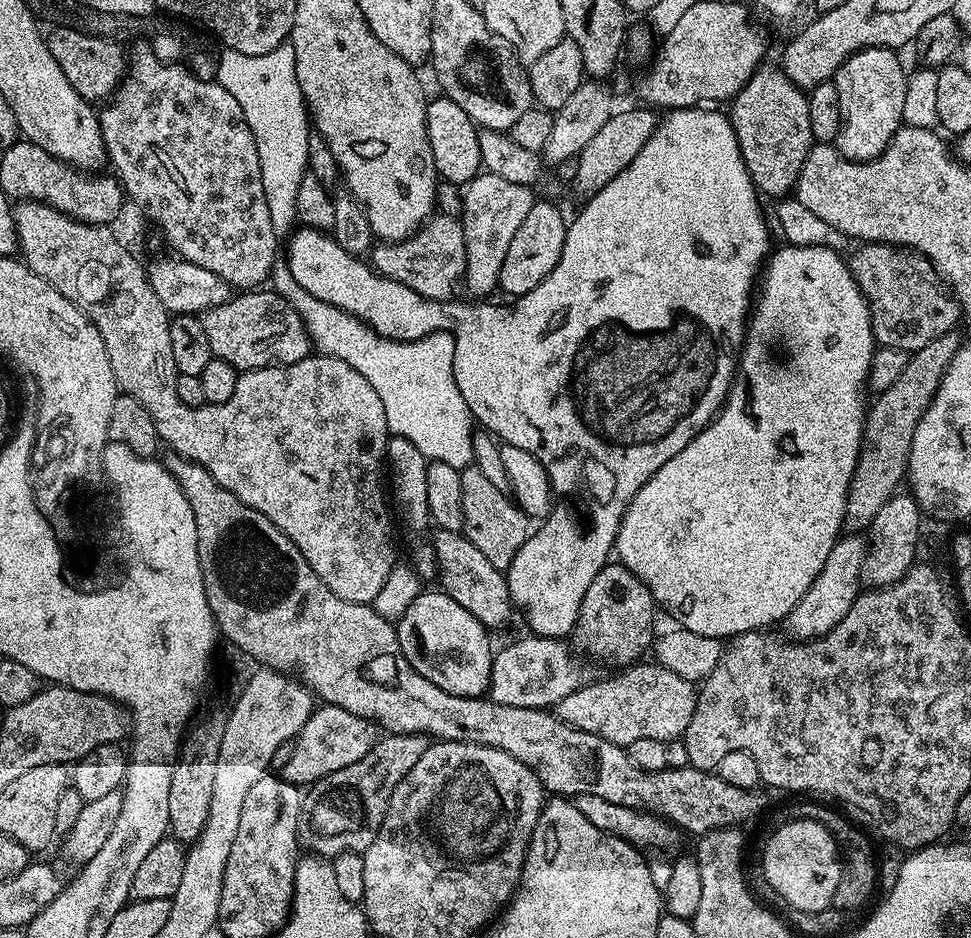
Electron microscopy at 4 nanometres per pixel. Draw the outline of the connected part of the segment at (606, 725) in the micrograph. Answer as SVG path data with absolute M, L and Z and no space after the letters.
M637 662L625 667L617 676L585 683L578 690L566 694L554 706L554 715L562 722L598 734L606 742L627 746L638 738L658 738L662 741L679 740L684 735L690 718L694 718L697 685L686 678L678 678L674 670L666 670L655 662Z

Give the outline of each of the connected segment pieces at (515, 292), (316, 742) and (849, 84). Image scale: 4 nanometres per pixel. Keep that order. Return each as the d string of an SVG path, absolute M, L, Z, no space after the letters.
M543 198L537 199L536 204L530 206L530 214L526 214L526 219L522 226L518 226L518 231L510 242L506 262L502 262L499 291L504 291L508 298L530 294L530 290L534 290L534 286L538 286L538 282L542 282L542 278L546 278L546 274L550 274L550 270L558 266L558 258L562 254L567 233L566 216L564 220L559 206Z
M333 704L317 707L295 738L294 755L286 761L286 779L297 786L311 786L334 774L334 770L342 770L350 766L350 762L358 762L358 758L365 756L377 739L373 721L364 720Z
M863 48L861 52L855 52L853 56L846 58L846 62L842 62L842 66L836 71L834 83L840 103L840 129L834 147L848 160L872 160L880 156L892 141L892 135L902 126L902 105L906 99L908 76L896 56L899 55L890 48Z

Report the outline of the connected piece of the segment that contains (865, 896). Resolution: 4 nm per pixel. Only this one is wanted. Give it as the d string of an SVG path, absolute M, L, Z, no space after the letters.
M792 798L789 800L792 800L789 804L780 804L777 808L769 810L769 829L781 828L783 824L789 824L792 820L813 820L822 825L823 828L827 828L842 853L838 890L834 890L832 907L845 914L858 911L871 898L872 891L876 888L876 860L872 857L871 844L873 841L857 825L853 824L843 811L837 810L827 803L817 802L812 798Z

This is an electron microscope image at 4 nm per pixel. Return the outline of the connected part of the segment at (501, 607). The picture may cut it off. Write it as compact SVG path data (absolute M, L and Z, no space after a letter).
M436 530L433 533L430 543L436 551L439 587L450 598L454 598L458 606L470 610L470 614L474 614L474 618L478 618L478 622L482 622L485 628L495 630L502 627L514 613L505 573L490 566L478 546L474 546L474 542L467 540L460 532Z

